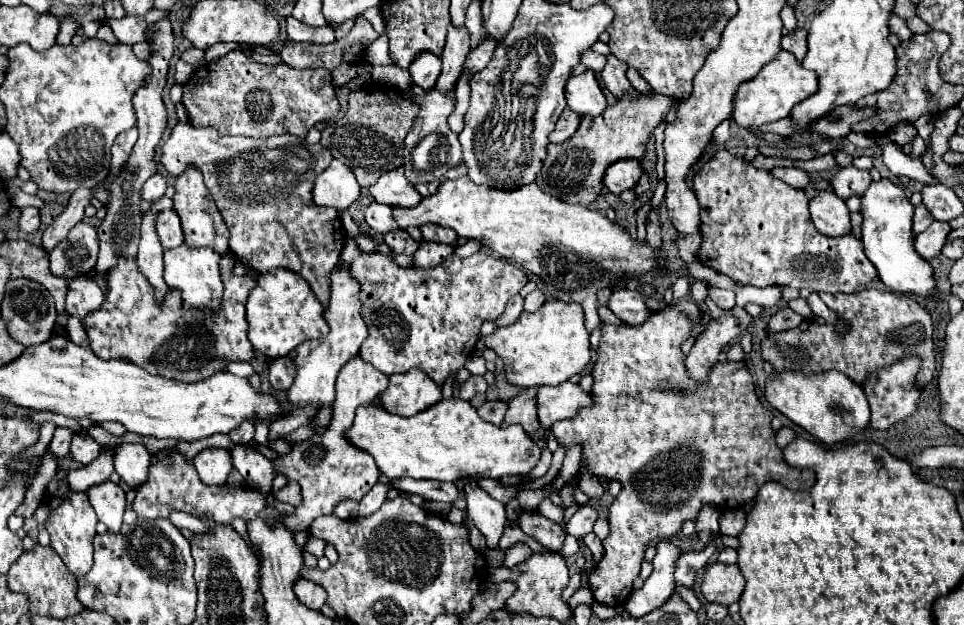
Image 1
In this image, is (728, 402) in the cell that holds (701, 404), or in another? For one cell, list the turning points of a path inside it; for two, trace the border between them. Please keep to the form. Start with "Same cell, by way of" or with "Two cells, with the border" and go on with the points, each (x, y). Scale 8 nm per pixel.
Same cell, by way of (722, 405)

